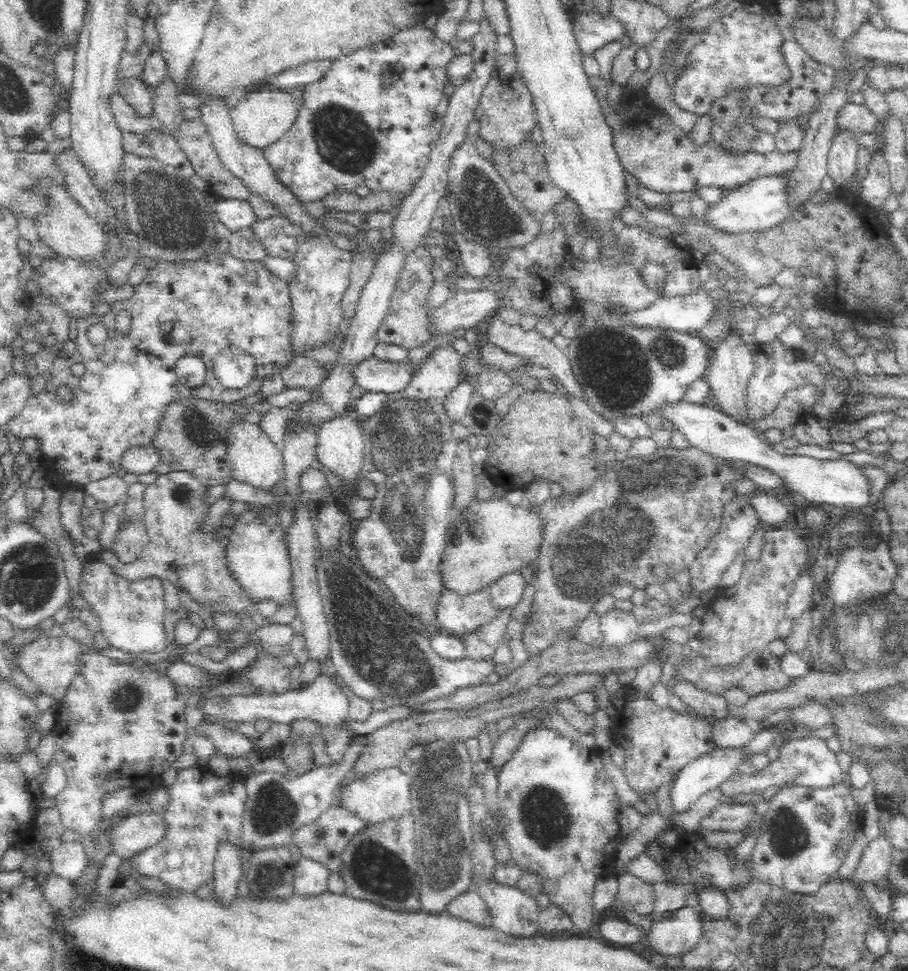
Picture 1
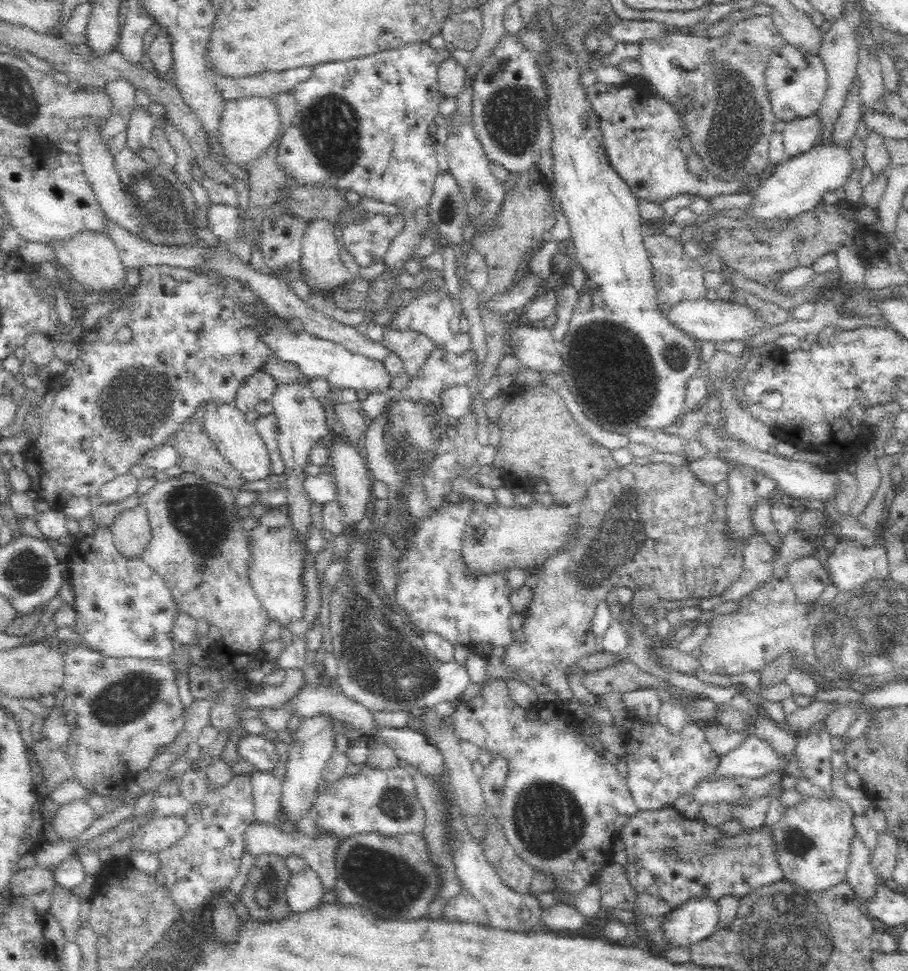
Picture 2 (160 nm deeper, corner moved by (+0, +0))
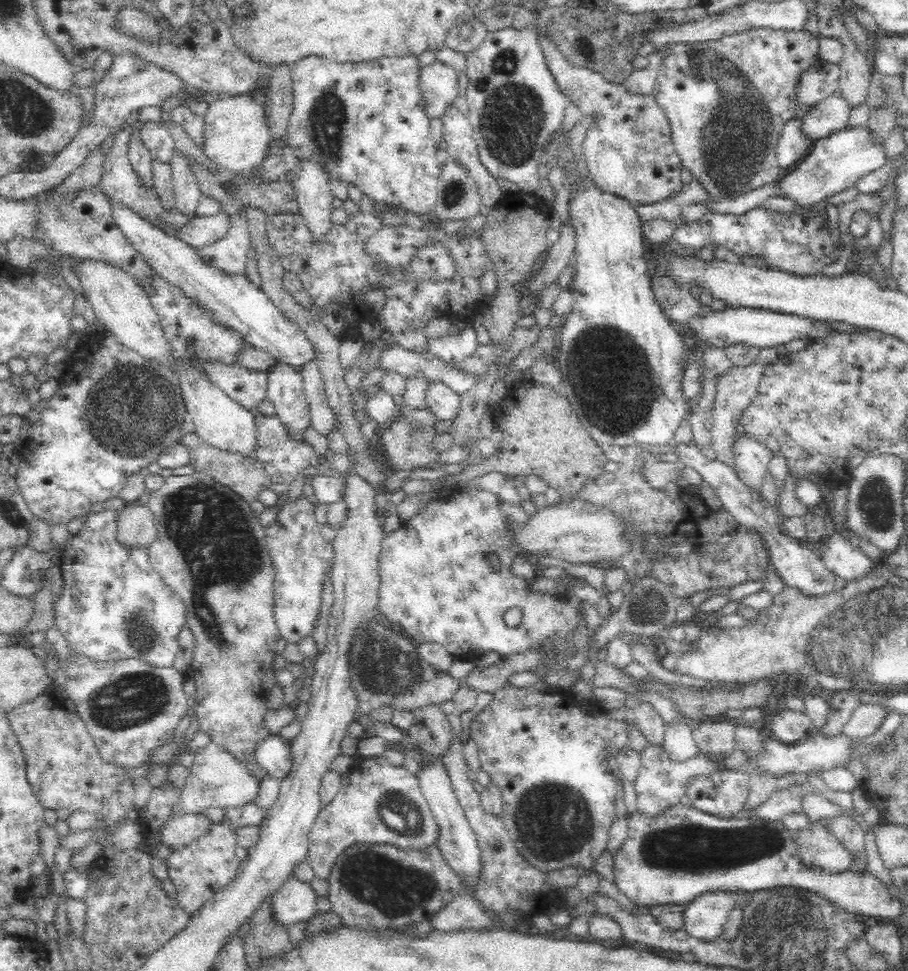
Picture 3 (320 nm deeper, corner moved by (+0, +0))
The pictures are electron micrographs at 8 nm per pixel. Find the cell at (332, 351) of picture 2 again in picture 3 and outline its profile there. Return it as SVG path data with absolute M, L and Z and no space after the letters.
M104 191L104 197L108 201L114 222L132 246L147 260L147 264L159 270L159 273L170 282L175 282L186 295L191 295L203 308L211 311L214 319L239 330L250 346L271 354L278 362L290 365L299 374L303 374L308 365L314 367L319 365L322 354L315 349L315 343L307 337L305 330L298 323L287 318L264 291L244 277L226 275L216 268L204 265L194 255L192 247L187 242L178 236L164 233L114 194L107 194L107 191Z

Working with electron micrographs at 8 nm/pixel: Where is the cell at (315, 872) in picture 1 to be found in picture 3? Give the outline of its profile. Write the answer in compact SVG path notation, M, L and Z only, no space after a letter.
M291 875L283 881L274 896L276 917L288 927L301 921L306 922L316 916L318 898L311 883L302 882Z

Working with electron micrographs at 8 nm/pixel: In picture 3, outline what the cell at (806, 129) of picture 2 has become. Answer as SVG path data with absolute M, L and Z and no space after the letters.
M836 92L813 106L798 120L800 121L800 136L811 145L844 129L848 118L848 105Z

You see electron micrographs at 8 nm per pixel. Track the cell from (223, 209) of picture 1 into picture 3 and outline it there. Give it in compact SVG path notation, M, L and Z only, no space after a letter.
M221 208L211 216L192 216L177 236L190 246L206 246L226 237L230 229L231 216Z

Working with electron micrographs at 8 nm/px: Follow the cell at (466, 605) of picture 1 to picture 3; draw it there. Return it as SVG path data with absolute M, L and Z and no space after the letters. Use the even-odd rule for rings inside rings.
M454 491L453 495L449 497L447 501L433 500L428 506L420 510L419 514L414 514L412 518L406 518L404 521L399 520L398 528L392 530L389 534L385 534L381 544L381 550L379 554L379 577L380 584L378 588L378 602L377 608L380 609L382 614L385 614L392 622L399 622L403 631L409 636L414 638L417 643L432 641L438 642L444 645L457 659L462 661L477 661L486 652L494 650L501 655L512 654L520 650L526 650L528 646L533 646L534 643L540 642L540 638L544 638L544 634L548 634L549 631L556 630L559 634L562 634L560 630L570 630L574 624L576 624L576 613L572 612L570 605L565 605L562 601L556 601L556 597L552 597L550 594L534 593L528 589L527 581L520 580L511 573L510 564L514 560L512 553L508 552L508 549L492 550L492 540L494 538L494 532L497 528L502 526L506 518L502 516L498 507L500 498L496 495L480 492L480 491ZM495 552L496 560L498 560L498 566L494 568L490 561L488 561L488 553ZM517 606L522 611L521 623L516 627L509 627L504 623L504 614L509 608Z

